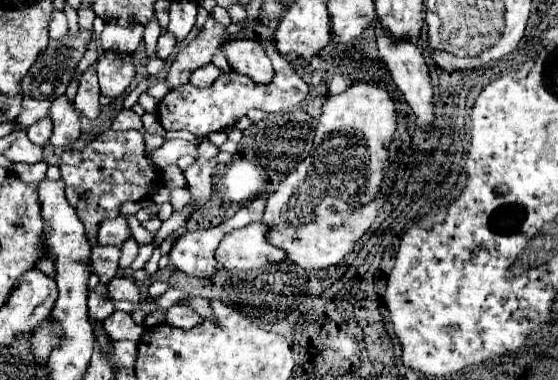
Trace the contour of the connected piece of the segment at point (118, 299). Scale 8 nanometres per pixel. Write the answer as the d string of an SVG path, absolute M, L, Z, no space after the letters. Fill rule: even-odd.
M117 276L107 284L107 290L109 290L111 300L113 300L117 310L127 312L127 314L133 314L137 310L141 296L139 296L139 288L133 280Z

